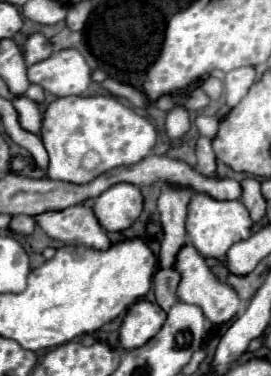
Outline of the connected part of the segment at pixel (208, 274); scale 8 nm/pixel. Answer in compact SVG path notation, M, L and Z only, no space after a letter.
M186 242L186 244L178 250L174 268L176 268L176 272L178 272L180 278L182 278L182 280L180 280L180 286L178 286L178 292L176 292L176 296L178 296L180 300L190 300L190 304L200 306L200 308L204 310L206 318L208 318L212 324L216 324L216 326L218 326L218 324L226 324L226 322L230 322L230 320L236 318L236 314L238 314L238 310L240 310L240 306L242 306L238 294L236 294L228 284L220 282L220 280L212 274L212 270L206 266L204 258L194 250L194 246L192 246L190 242Z

